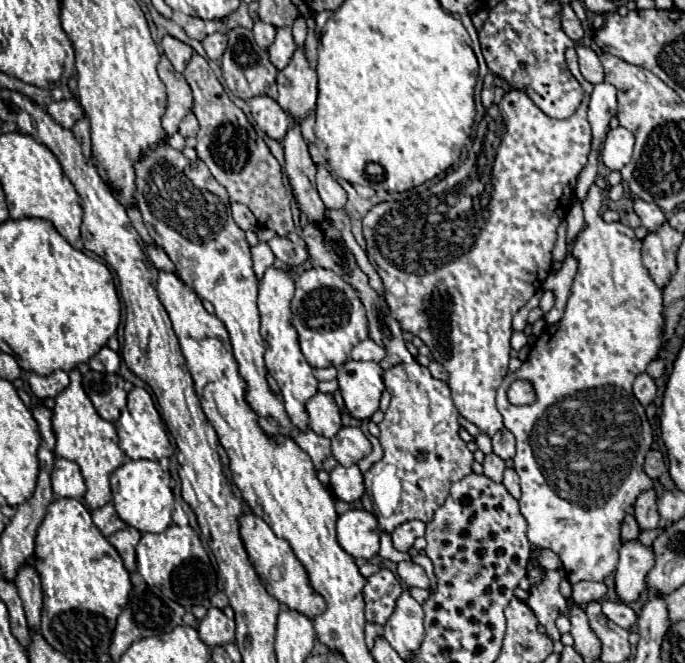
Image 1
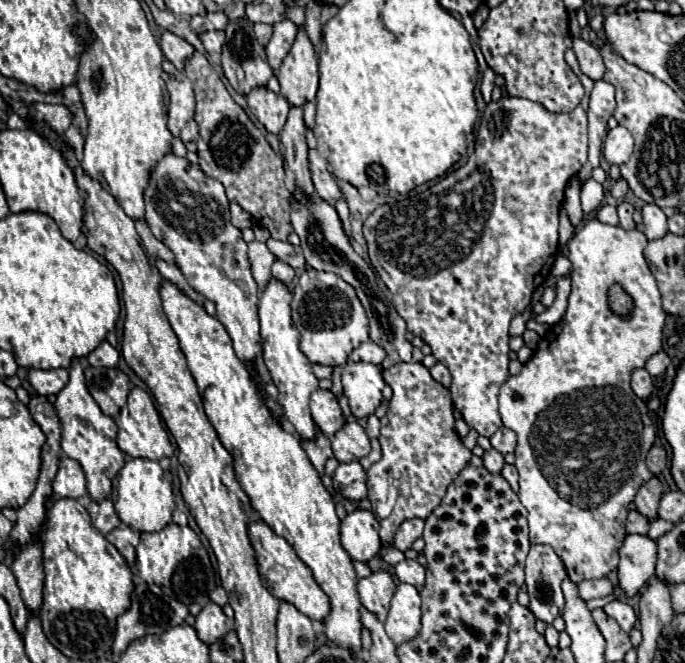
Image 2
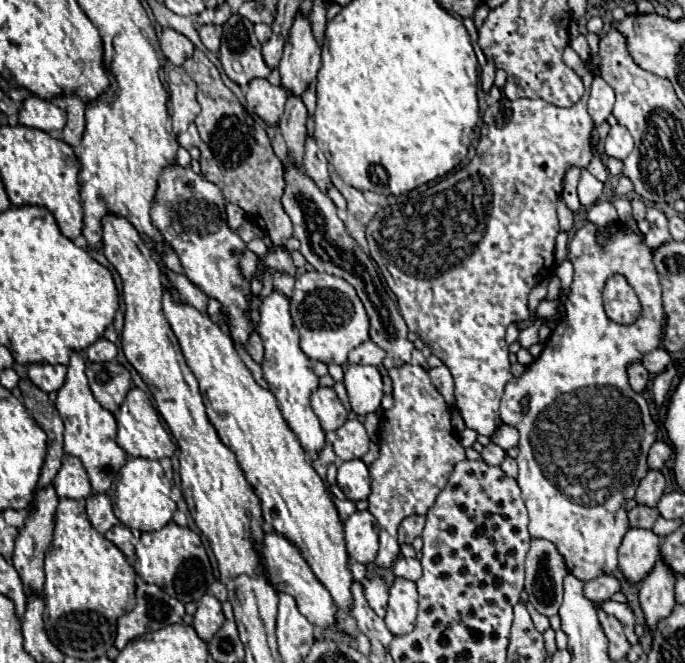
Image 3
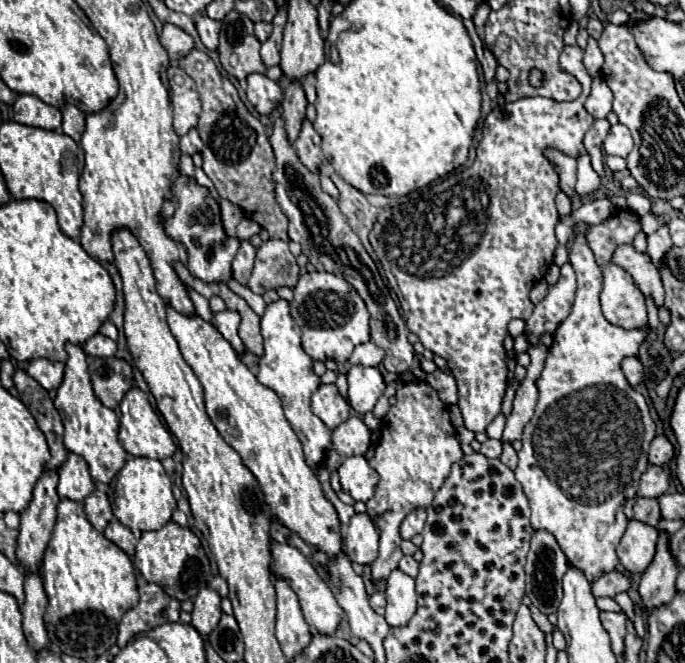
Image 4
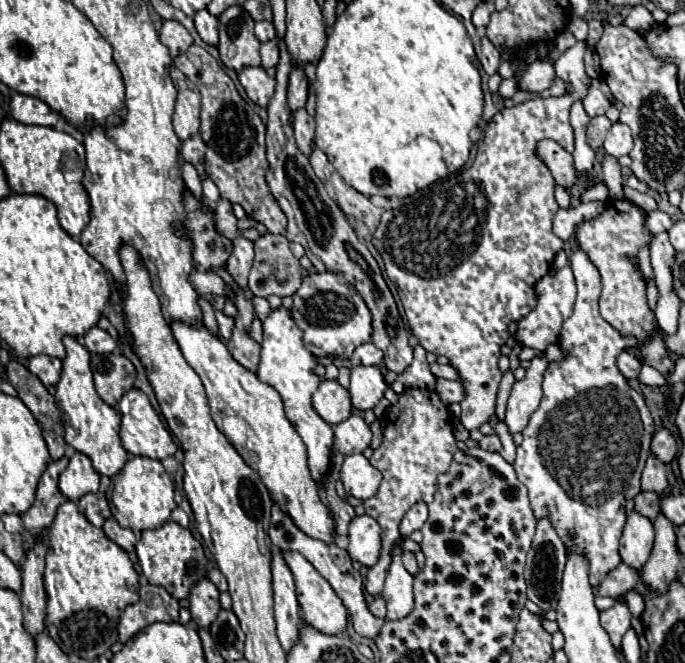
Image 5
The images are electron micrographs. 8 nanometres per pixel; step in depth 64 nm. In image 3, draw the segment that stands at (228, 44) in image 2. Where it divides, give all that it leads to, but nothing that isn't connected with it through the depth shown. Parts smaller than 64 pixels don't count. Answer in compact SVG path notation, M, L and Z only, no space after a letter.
M232 14L222 28L224 34L218 54L228 78L238 86L246 86L254 78L268 78L270 68L264 64L254 24L240 14Z

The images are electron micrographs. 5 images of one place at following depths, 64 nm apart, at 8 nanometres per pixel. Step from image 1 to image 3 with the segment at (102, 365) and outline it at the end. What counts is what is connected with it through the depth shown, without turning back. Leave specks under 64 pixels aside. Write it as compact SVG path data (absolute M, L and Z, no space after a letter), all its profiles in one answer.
M98 338L94 344L90 344L86 350L86 358L90 362L108 362L108 360L114 360L116 358L116 346L106 340L106 338Z

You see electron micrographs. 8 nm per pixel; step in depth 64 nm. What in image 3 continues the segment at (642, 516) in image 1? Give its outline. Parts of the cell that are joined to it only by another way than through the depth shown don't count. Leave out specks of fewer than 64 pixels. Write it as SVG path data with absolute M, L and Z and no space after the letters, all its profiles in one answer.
M650 470L642 478L642 482L640 482L638 490L636 490L636 502L638 504L652 504L652 506L656 506L660 496L664 494L664 488L666 488L666 480L664 480L662 472L660 470Z

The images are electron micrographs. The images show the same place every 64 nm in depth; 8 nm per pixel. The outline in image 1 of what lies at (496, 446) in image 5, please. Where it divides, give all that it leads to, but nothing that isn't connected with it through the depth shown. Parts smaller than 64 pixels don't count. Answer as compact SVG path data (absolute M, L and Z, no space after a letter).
M492 452L492 454L486 454L482 466L484 466L484 474L486 474L488 478L492 478L492 480L496 480L496 482L502 480L502 474L504 474L504 468L506 468L506 466L504 466L504 460L502 460L500 456L496 456L494 452Z

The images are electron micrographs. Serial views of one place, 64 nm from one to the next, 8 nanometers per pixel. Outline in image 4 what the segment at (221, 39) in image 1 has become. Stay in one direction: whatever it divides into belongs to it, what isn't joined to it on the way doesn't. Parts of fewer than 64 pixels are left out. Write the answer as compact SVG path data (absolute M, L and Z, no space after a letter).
M206 14L196 16L196 30L200 34L202 44L208 50L216 50L218 48L218 34L220 34L220 22L208 18Z

